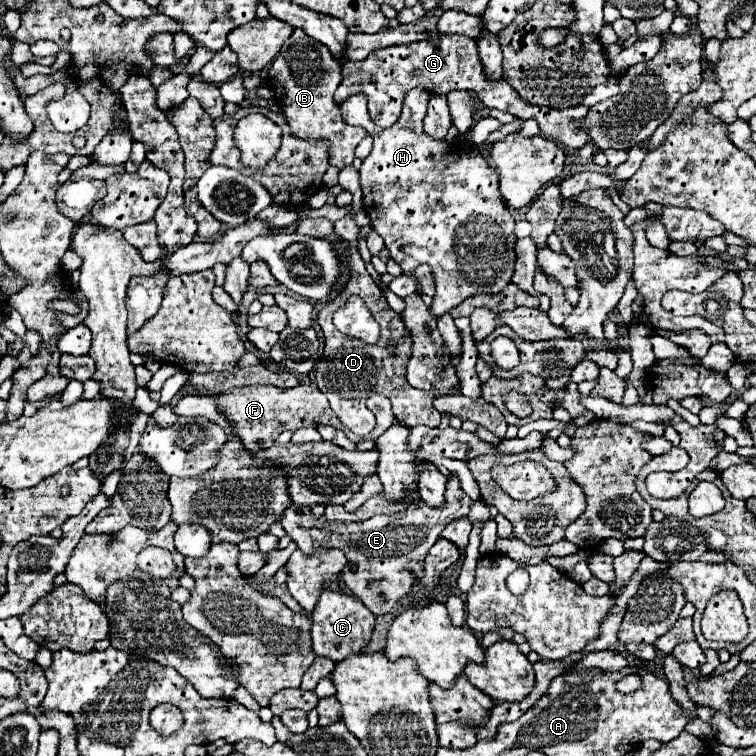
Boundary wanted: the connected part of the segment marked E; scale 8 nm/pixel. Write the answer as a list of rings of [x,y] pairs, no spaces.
[[[449,476],[445,504],[439,508],[429,508],[421,500],[409,506],[405,512],[393,516],[373,516],[365,522],[325,522],[325,516],[315,518],[309,506],[297,506],[295,502],[281,514],[279,522],[285,528],[285,534],[305,552],[311,554],[319,546],[339,546],[345,550],[347,566],[345,566],[345,586],[361,598],[361,602],[373,614],[389,614],[395,612],[395,606],[401,598],[409,594],[409,590],[421,578],[425,556],[429,548],[437,542],[445,524],[455,518],[463,518],[469,514],[473,500],[461,490],[459,478]]]

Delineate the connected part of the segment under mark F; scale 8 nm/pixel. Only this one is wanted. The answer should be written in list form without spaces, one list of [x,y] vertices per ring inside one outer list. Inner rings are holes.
[[[299,384],[293,388],[275,388],[275,386],[233,388],[219,394],[219,410],[227,416],[229,422],[233,422],[235,434],[241,438],[243,446],[249,452],[257,452],[273,446],[275,438],[283,430],[297,430],[305,426],[311,426],[311,428],[332,426],[335,429],[341,429],[354,443],[357,441],[356,435],[345,428],[337,416],[331,414],[325,394],[309,384]]]

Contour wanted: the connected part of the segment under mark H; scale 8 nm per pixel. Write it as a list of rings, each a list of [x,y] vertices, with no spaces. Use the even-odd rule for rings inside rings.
[[[413,88],[405,94],[405,102],[403,102],[403,110],[401,110],[401,116],[399,120],[391,126],[391,128],[379,128],[377,124],[373,124],[373,120],[369,118],[369,112],[367,112],[367,102],[365,102],[365,94],[357,92],[357,94],[351,94],[343,104],[341,104],[341,112],[343,112],[343,120],[347,124],[353,124],[353,126],[363,126],[371,136],[373,136],[373,150],[371,154],[363,160],[361,164],[361,188],[363,188],[363,206],[365,206],[365,212],[367,216],[371,218],[371,226],[373,230],[385,240],[385,248],[391,252],[391,258],[401,266],[403,272],[411,272],[415,270],[419,264],[429,264],[431,266],[431,272],[433,272],[433,280],[435,280],[435,286],[437,286],[437,294],[435,294],[435,302],[431,304],[431,314],[435,318],[441,318],[443,314],[451,312],[455,306],[459,306],[465,298],[473,296],[473,294],[499,294],[513,278],[513,266],[517,262],[517,254],[513,250],[513,244],[517,242],[517,236],[513,234],[515,230],[515,220],[509,212],[509,208],[501,202],[501,194],[499,194],[499,178],[497,178],[497,172],[487,164],[487,158],[473,148],[473,144],[469,144],[463,136],[457,136],[453,142],[447,142],[447,140],[435,140],[435,138],[429,138],[429,134],[425,134],[423,130],[423,118],[425,118],[425,112],[427,112],[427,102],[429,102],[431,94],[427,90],[421,90],[421,88]]]

